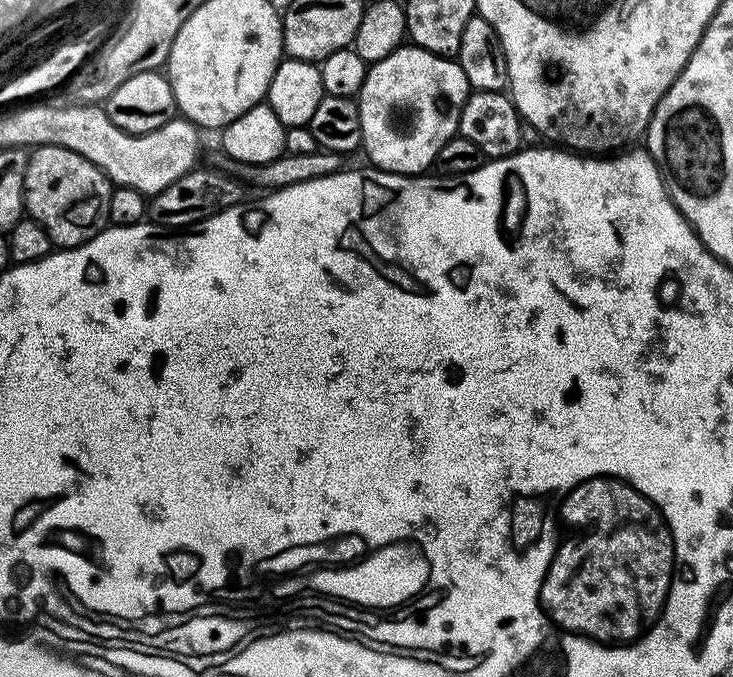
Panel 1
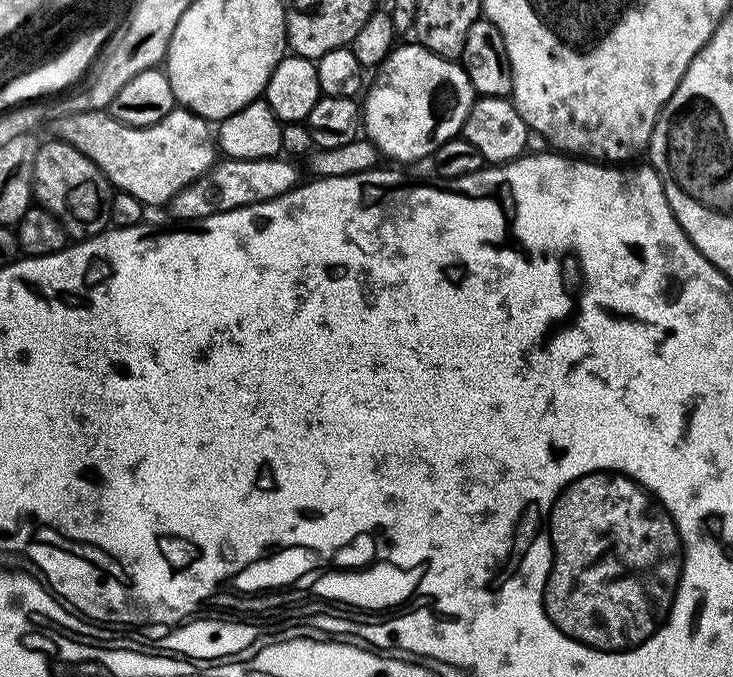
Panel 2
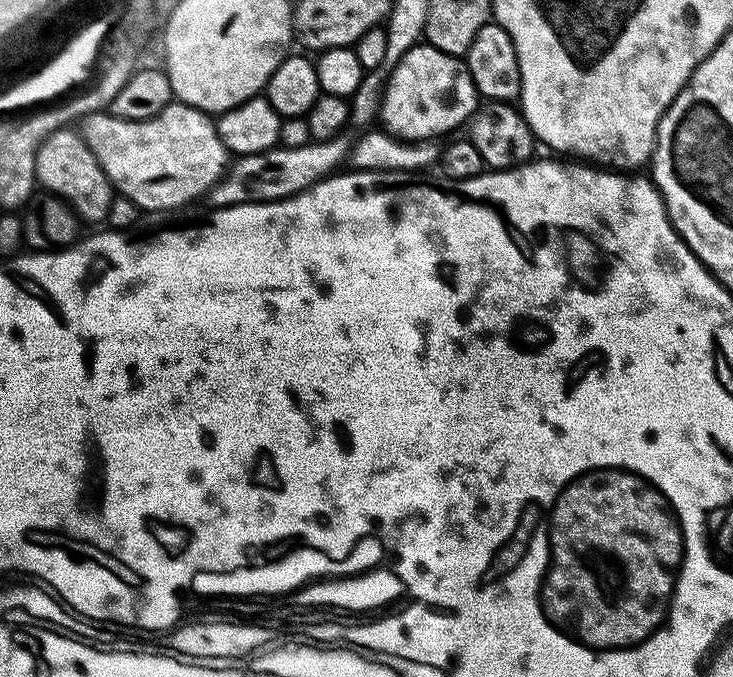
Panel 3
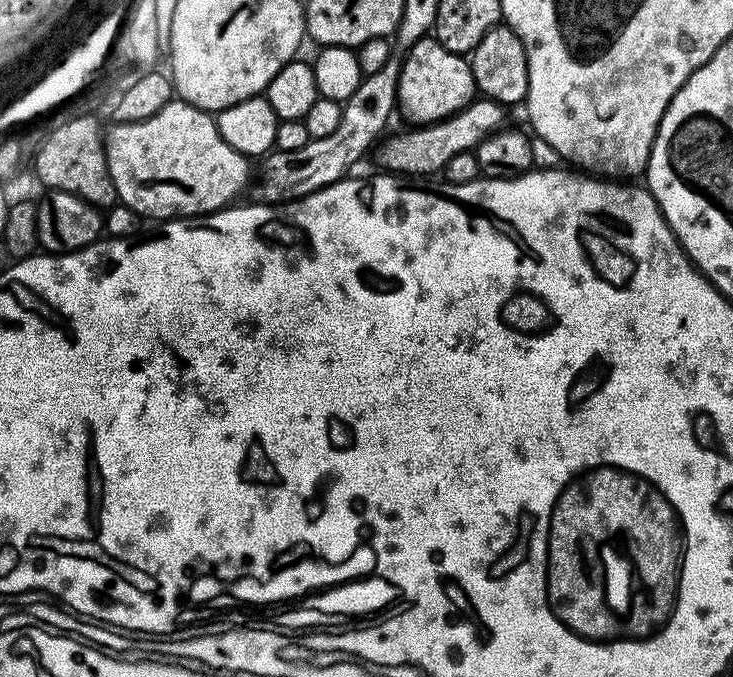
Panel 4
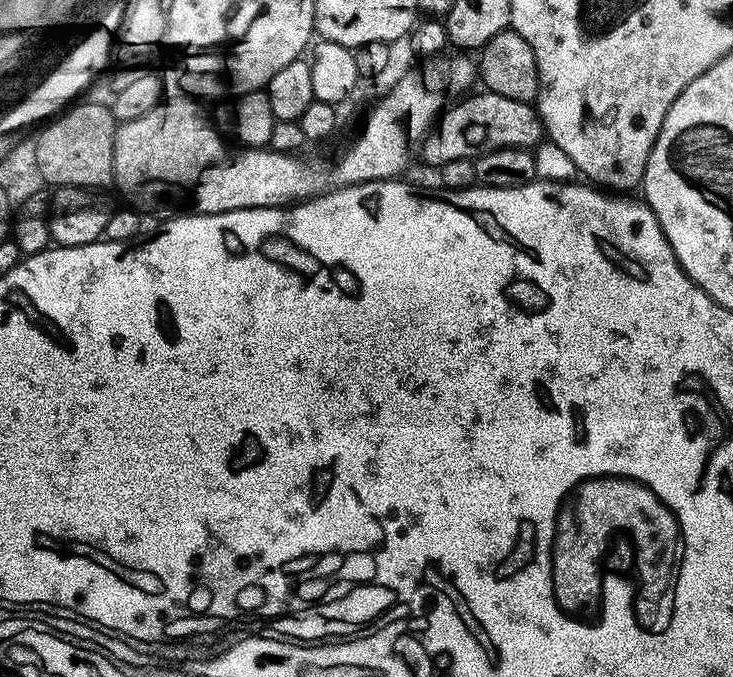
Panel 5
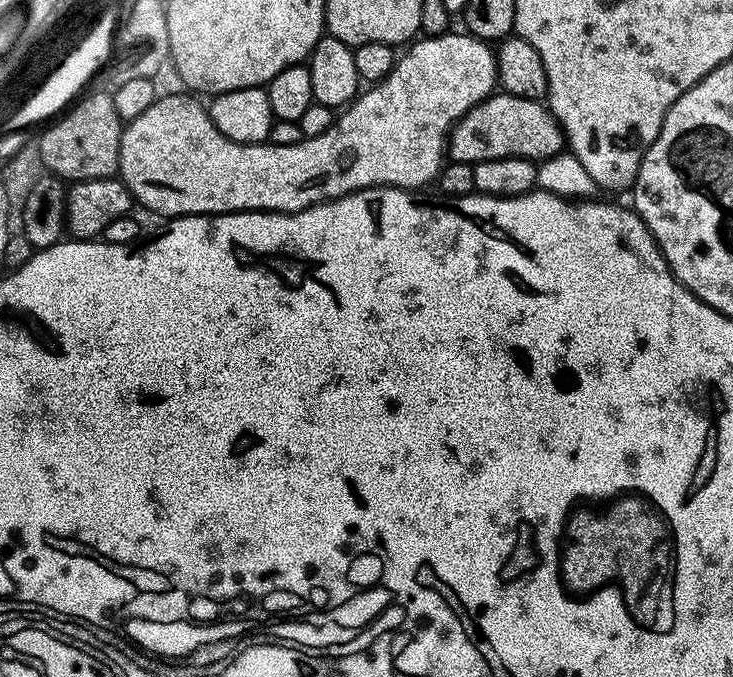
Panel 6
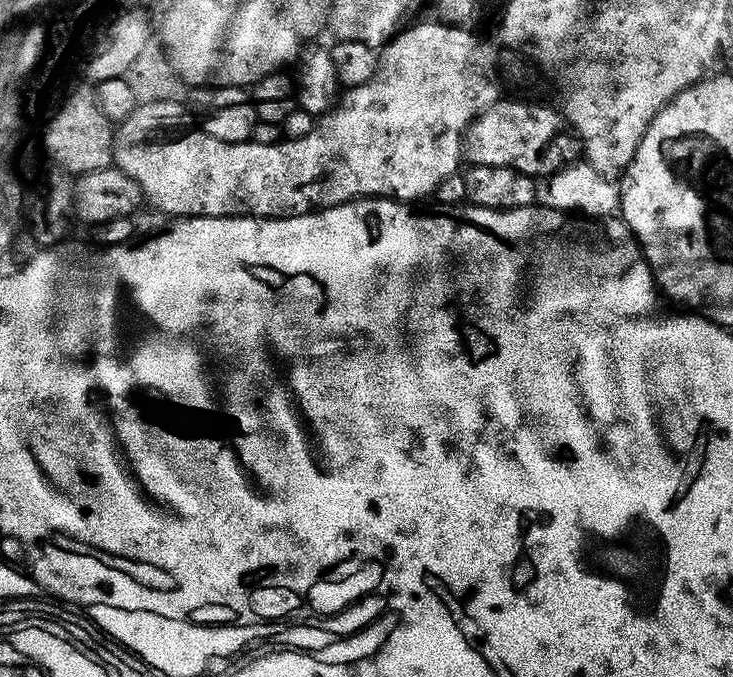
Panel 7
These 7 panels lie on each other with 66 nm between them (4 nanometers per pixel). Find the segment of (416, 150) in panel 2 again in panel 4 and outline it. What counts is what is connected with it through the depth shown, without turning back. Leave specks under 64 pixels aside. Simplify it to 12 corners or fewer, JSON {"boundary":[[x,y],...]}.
{"boundary":[[435,38],[399,65],[399,111],[423,126],[477,99],[471,63]]}

